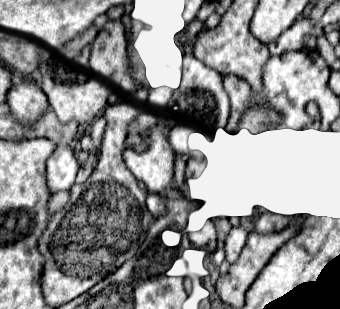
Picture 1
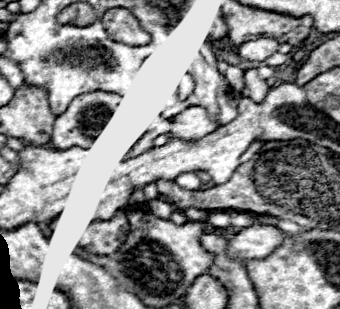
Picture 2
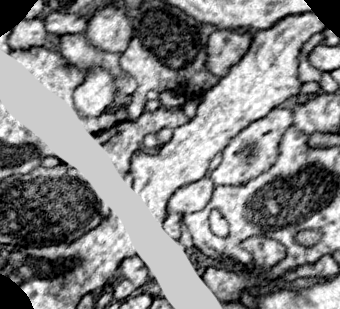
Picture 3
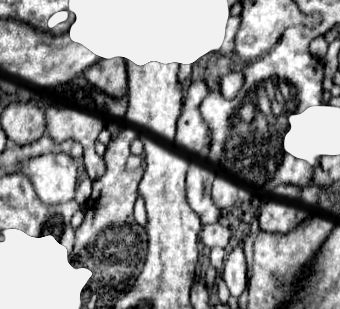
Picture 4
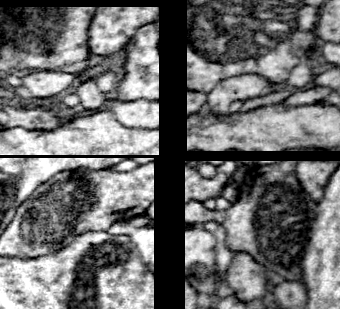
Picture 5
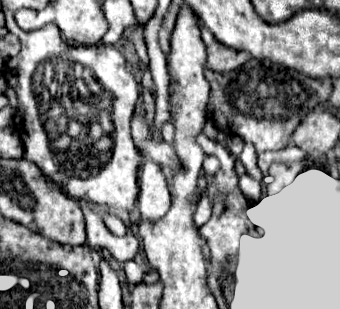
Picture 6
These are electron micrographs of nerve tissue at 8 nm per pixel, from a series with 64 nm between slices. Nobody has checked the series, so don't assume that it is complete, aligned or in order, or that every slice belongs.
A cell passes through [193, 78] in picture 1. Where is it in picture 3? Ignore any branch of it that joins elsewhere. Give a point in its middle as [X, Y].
[253, 150]

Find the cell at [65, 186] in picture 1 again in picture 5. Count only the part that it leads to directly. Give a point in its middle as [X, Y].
[192, 251]

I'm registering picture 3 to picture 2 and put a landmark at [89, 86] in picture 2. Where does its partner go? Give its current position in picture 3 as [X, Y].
[267, 180]

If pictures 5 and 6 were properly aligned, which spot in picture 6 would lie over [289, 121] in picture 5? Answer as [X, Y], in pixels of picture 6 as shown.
[177, 83]

